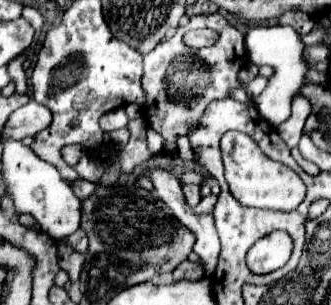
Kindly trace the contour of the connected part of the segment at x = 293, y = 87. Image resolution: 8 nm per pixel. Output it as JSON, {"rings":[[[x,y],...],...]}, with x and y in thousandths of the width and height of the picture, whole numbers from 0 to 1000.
{"rings":[[[764,85],[740,111],[740,164],[752,203],[831,223],[831,243],[813,256],[807,289],[764,328],[782,374],[825,413],[843,413],[879,380],[879,321],[921,275],[921,236],[934,230],[934,216],[915,197],[915,157],[921,151],[909,144],[909,118],[879,85]]]}

